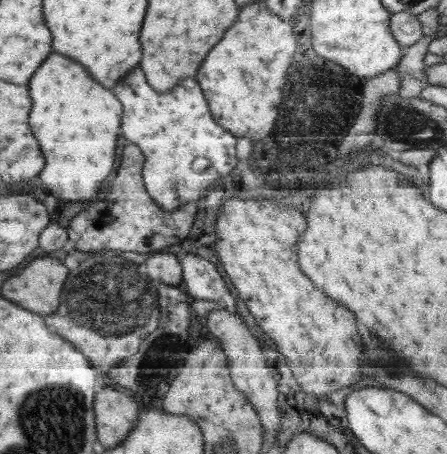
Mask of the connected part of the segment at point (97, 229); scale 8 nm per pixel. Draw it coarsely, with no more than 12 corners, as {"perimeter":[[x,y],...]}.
{"perimeter":[[124,147],[109,195],[67,224],[89,255],[151,255],[189,235],[198,205],[175,212],[143,187]]}

